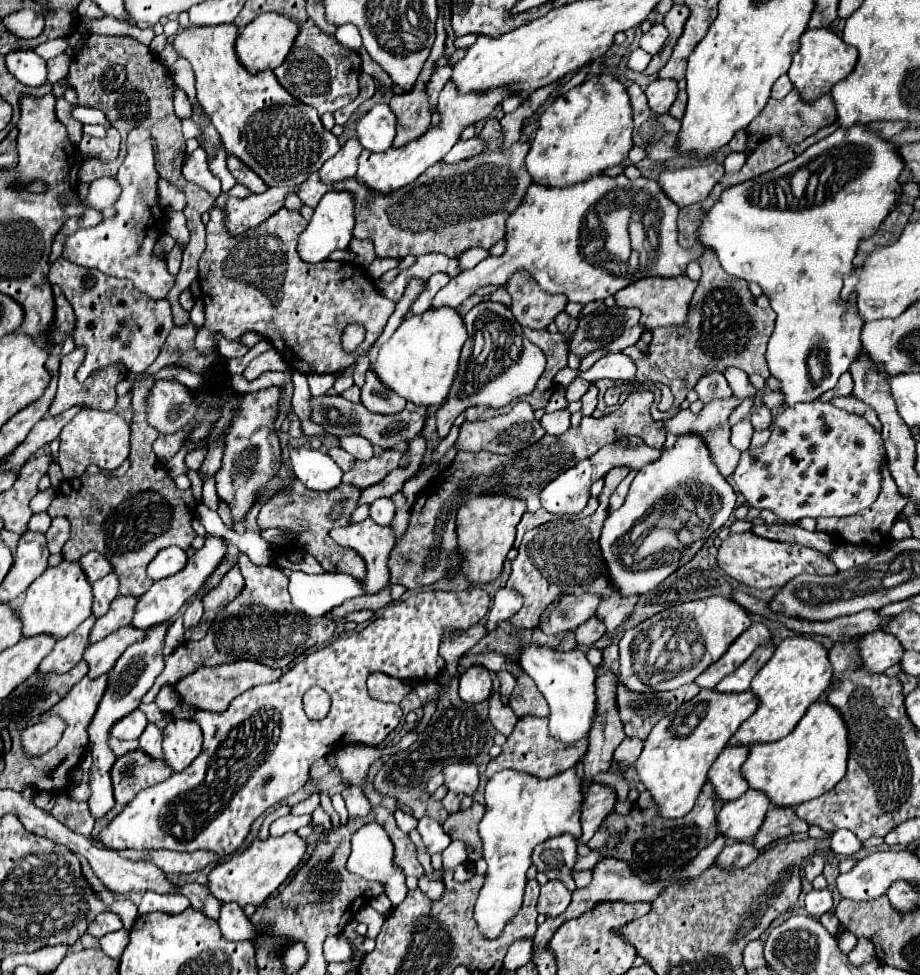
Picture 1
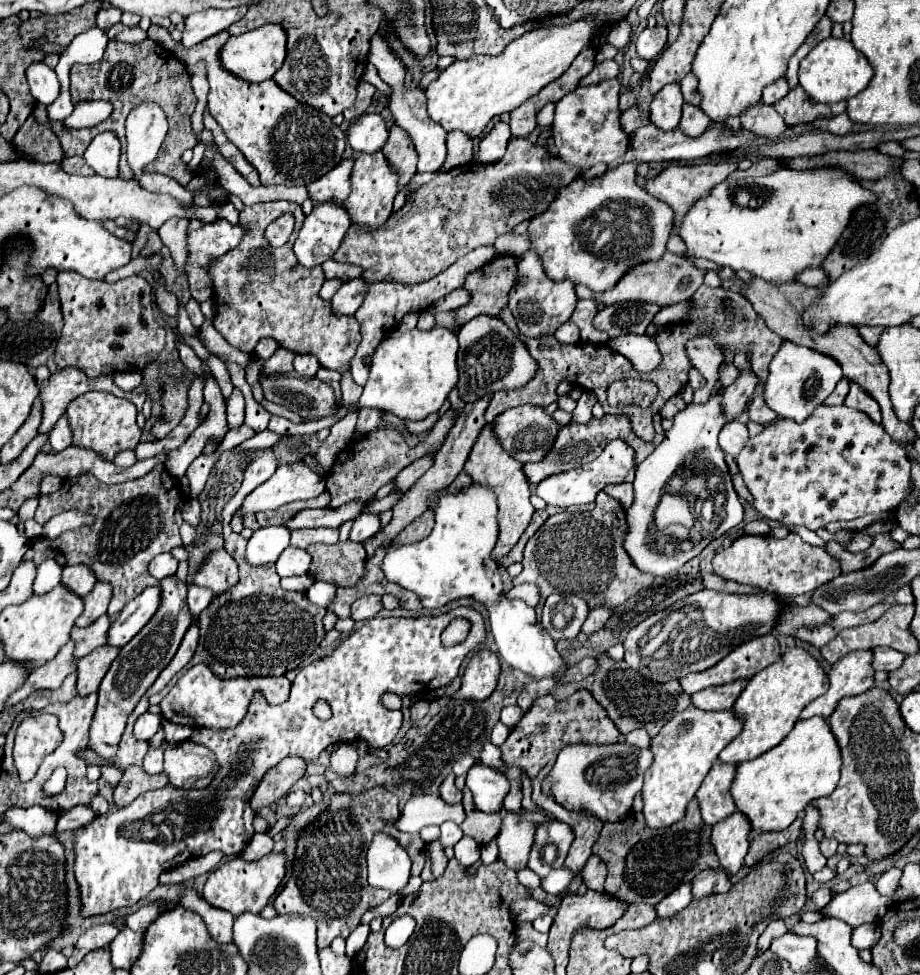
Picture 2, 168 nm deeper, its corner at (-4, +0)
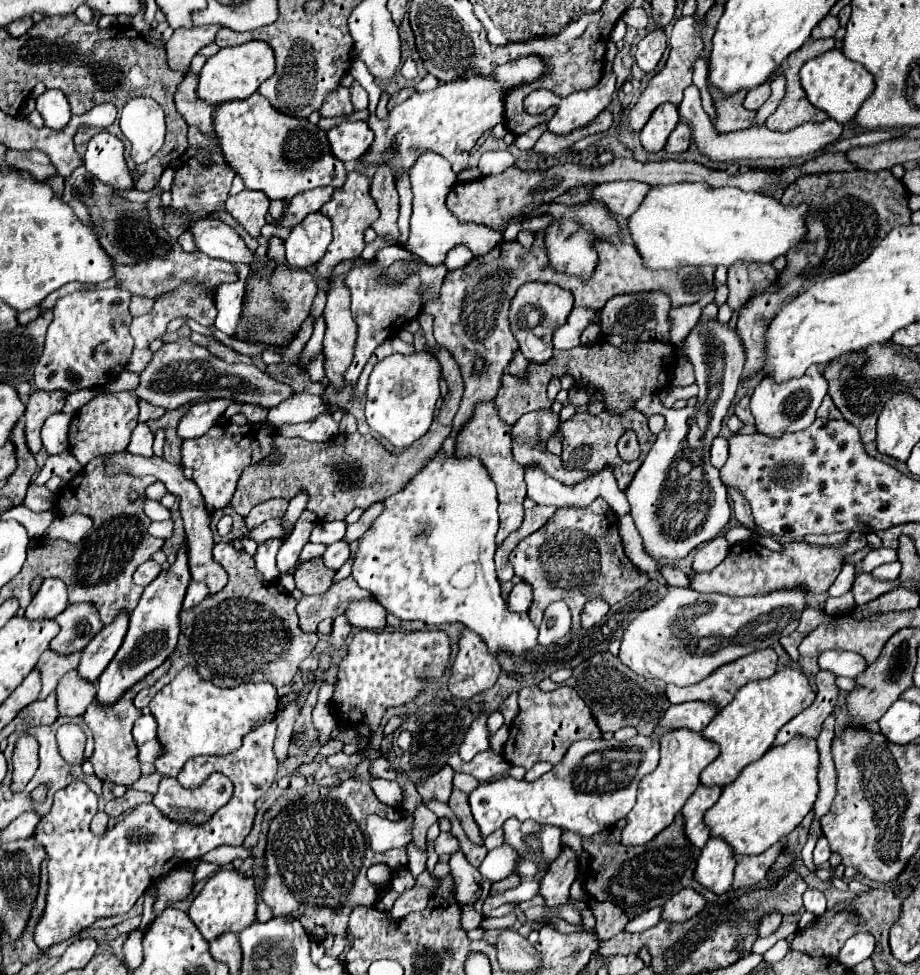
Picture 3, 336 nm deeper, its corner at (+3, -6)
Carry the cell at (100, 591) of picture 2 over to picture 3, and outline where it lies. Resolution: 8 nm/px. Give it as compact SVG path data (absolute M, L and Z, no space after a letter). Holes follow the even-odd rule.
M71 604L57 618L61 632L51 640L51 650L59 654L71 654L83 650L85 644L103 628L97 608L93 604Z

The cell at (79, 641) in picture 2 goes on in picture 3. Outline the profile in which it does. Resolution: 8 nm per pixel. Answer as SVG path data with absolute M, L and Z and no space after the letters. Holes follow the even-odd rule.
M45 650L45 652L41 654L39 664L37 664L37 666L41 668L41 672L43 672L43 674L41 674L43 690L41 690L39 700L47 698L47 696L55 690L57 682L61 680L61 676L63 676L65 672L77 668L79 660L81 660L81 652L73 652L71 656L57 656L57 652L53 652L53 650Z

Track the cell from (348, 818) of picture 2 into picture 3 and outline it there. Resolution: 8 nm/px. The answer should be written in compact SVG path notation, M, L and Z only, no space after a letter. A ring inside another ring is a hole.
M359 778L345 780L337 788L313 788L309 790L303 800L287 806L269 828L267 836L267 872L269 878L263 888L263 902L271 908L273 916L293 916L299 920L309 932L311 938L323 940L325 936L345 936L347 920L355 906L373 906L377 900L377 890L365 878L369 864L385 863L393 870L407 866L407 852L405 848L388 850L377 854L369 846L369 836L365 830L367 814L381 814L389 820L399 820L401 814L397 808L391 808L377 800L371 786L359 782Z

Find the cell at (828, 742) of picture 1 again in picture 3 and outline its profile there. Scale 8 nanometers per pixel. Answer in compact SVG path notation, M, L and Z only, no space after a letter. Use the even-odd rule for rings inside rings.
M795 736L789 744L773 746L757 764L749 764L733 784L727 784L717 804L705 812L711 836L721 836L737 856L765 852L813 810L819 792L817 772L819 750L815 740Z

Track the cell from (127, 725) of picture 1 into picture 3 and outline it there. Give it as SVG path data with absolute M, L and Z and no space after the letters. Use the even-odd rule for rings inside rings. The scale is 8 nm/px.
M151 714L141 716L141 718L135 722L135 726L133 726L133 738L135 738L135 744L141 746L141 744L153 740L155 736L157 736L157 724L155 724L153 716L151 716Z

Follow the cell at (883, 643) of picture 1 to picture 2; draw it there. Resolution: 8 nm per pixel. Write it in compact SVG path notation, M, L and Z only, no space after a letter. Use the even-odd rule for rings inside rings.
M868 650L846 654L836 664L832 664L832 678L828 692L816 698L812 704L808 704L802 710L800 720L812 716L830 718L842 698L862 694L872 686L874 686L874 670L872 666L868 666Z

